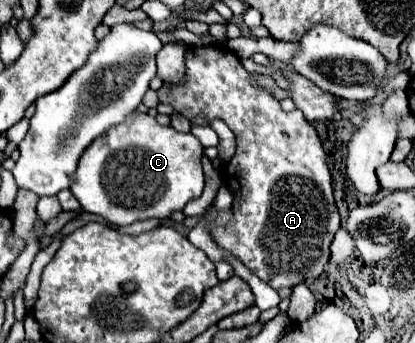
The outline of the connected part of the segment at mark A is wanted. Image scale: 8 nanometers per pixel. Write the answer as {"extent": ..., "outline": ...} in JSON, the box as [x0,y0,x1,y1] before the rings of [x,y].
{"extent":[158,47,340,289],"outline":[[[188,47],[184,63],[184,81],[162,85],[158,89],[160,103],[172,105],[180,115],[190,119],[192,125],[208,125],[214,119],[222,119],[236,135],[236,153],[228,161],[224,173],[224,183],[234,197],[234,217],[226,227],[214,229],[216,243],[238,257],[252,273],[274,289],[294,287],[320,277],[330,261],[330,243],[340,227],[340,215],[334,203],[332,175],[318,133],[304,119],[300,109],[284,113],[278,99],[266,89],[252,85],[250,73],[226,47]]]}

